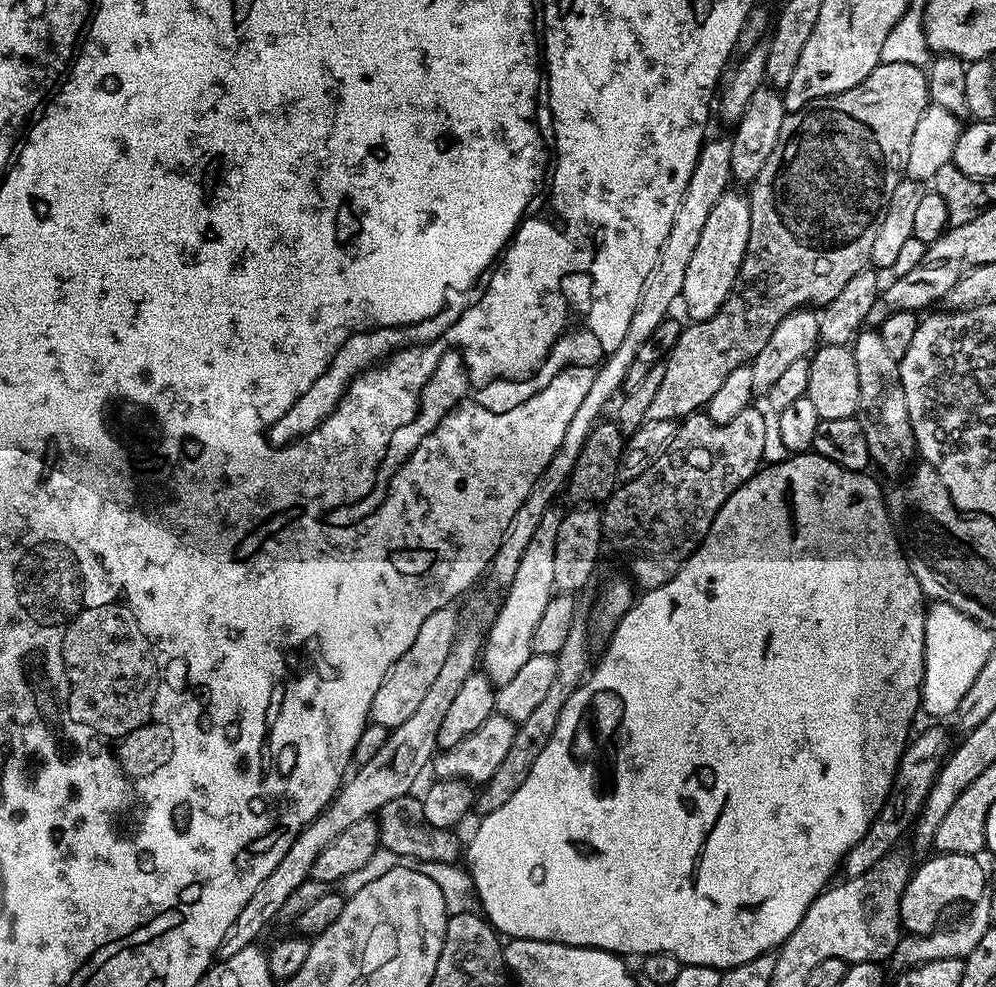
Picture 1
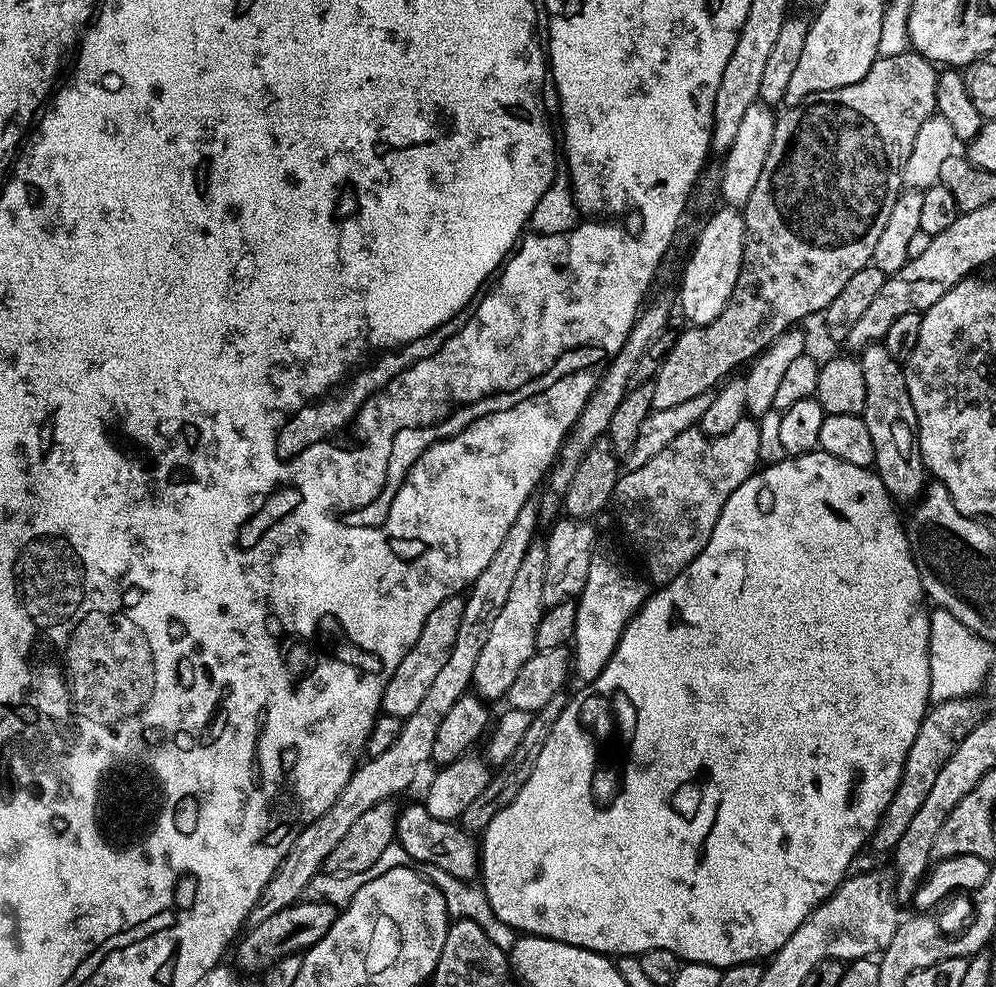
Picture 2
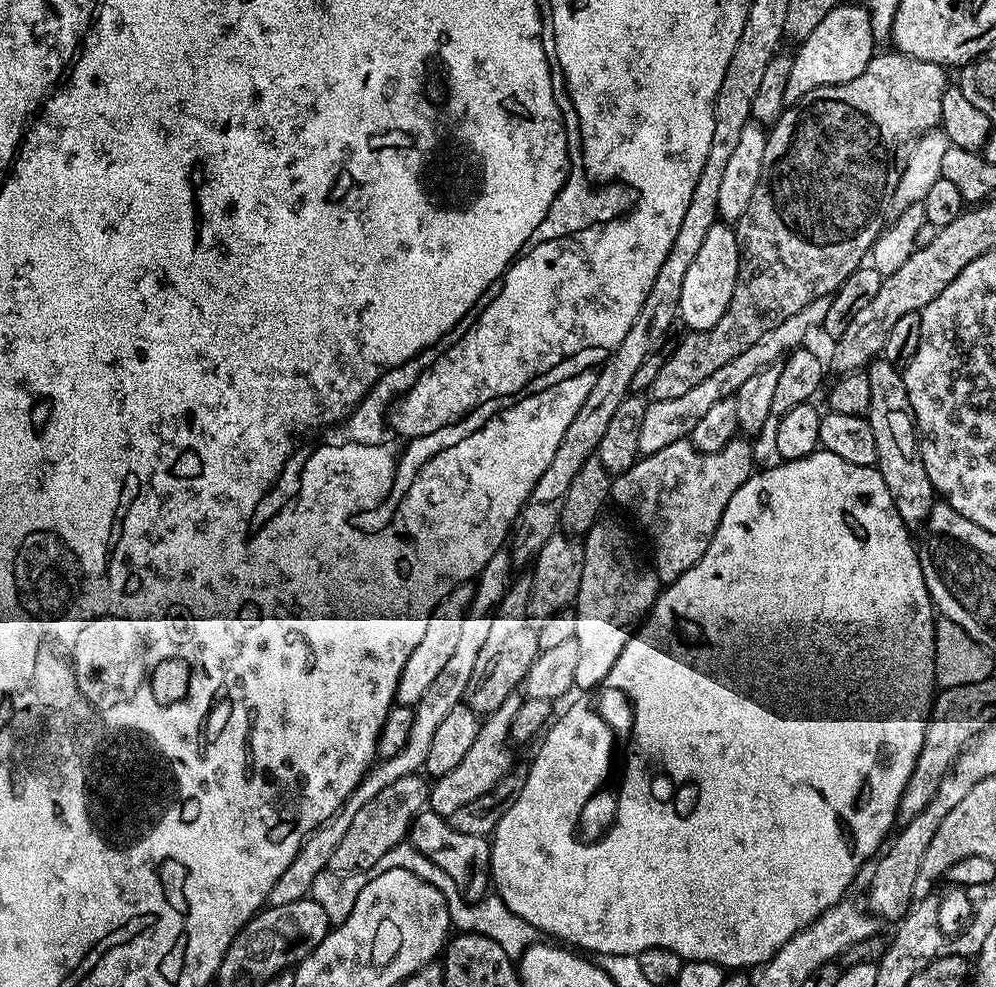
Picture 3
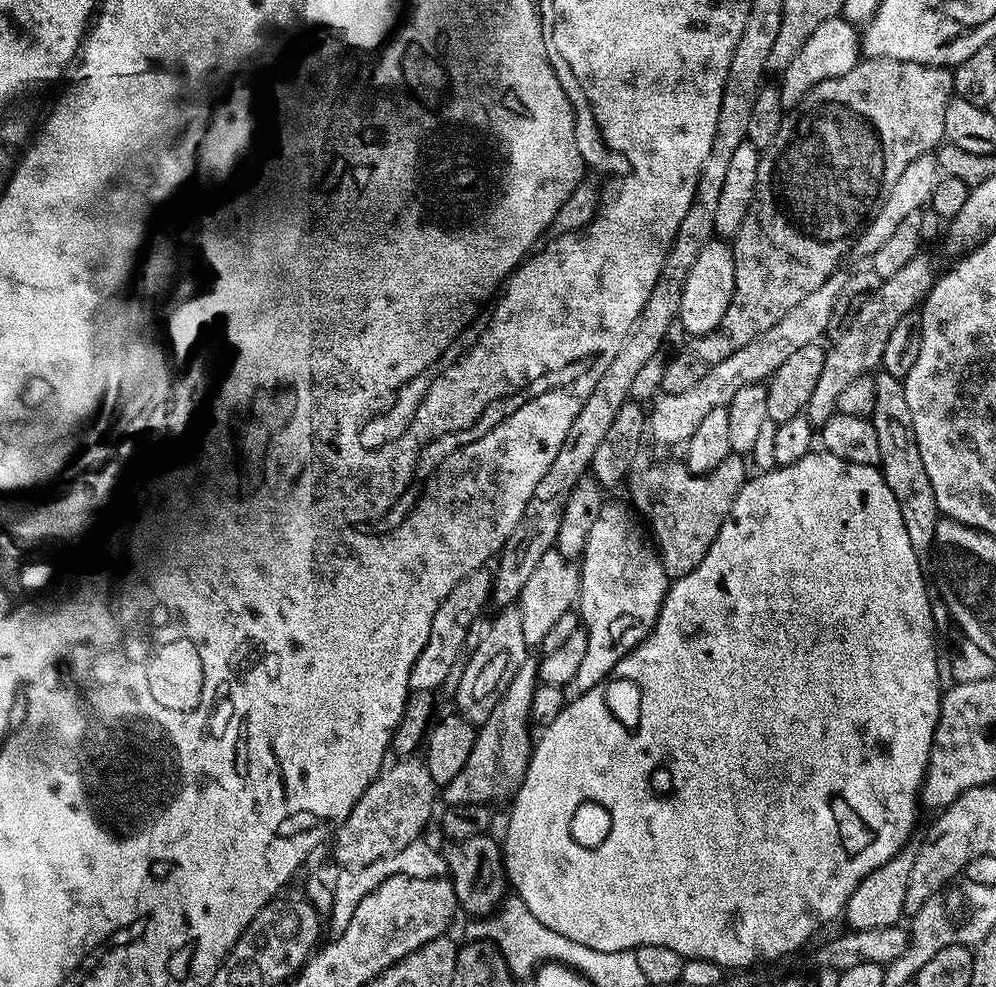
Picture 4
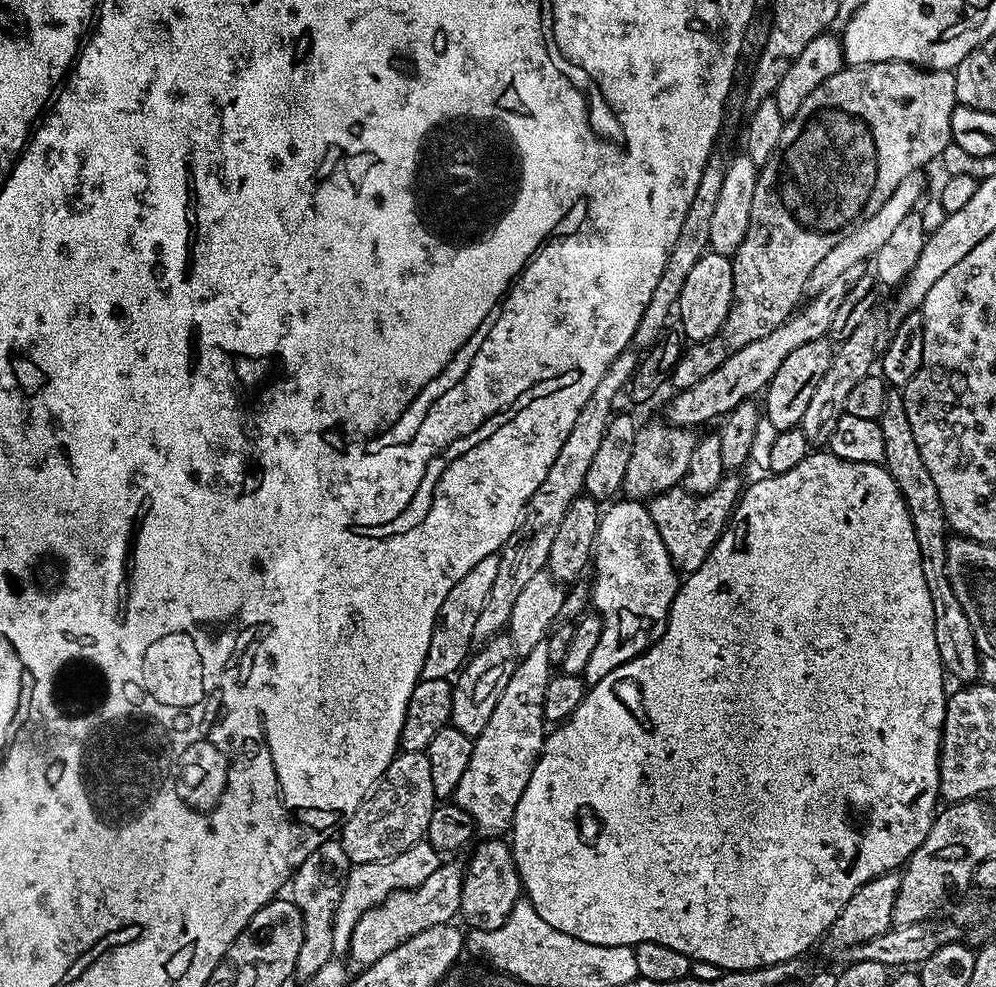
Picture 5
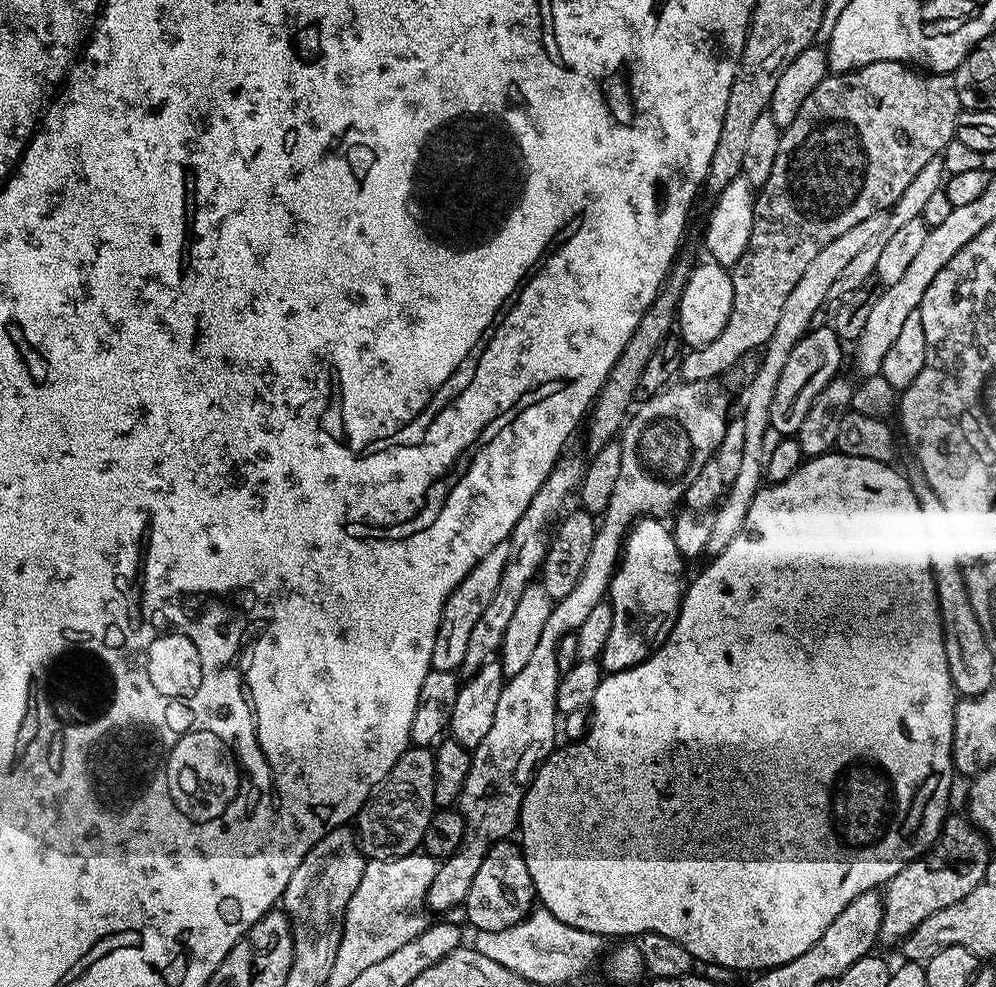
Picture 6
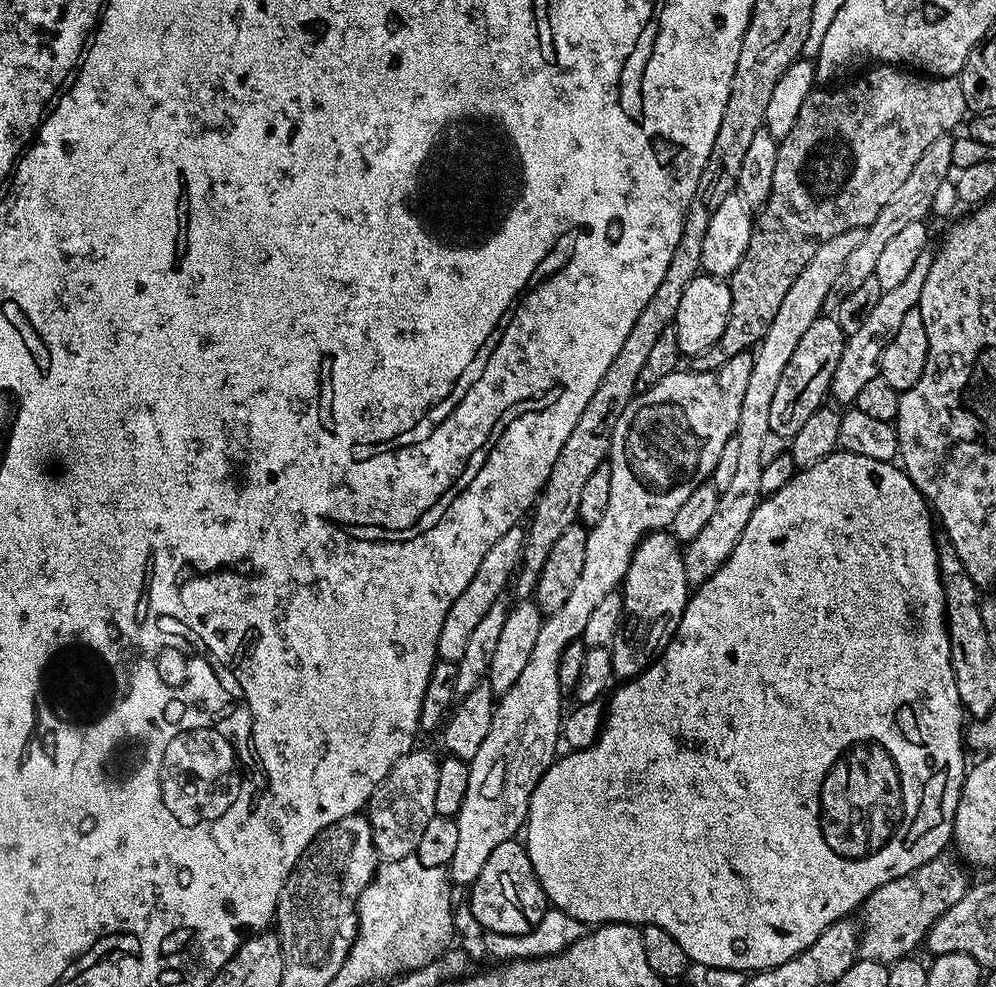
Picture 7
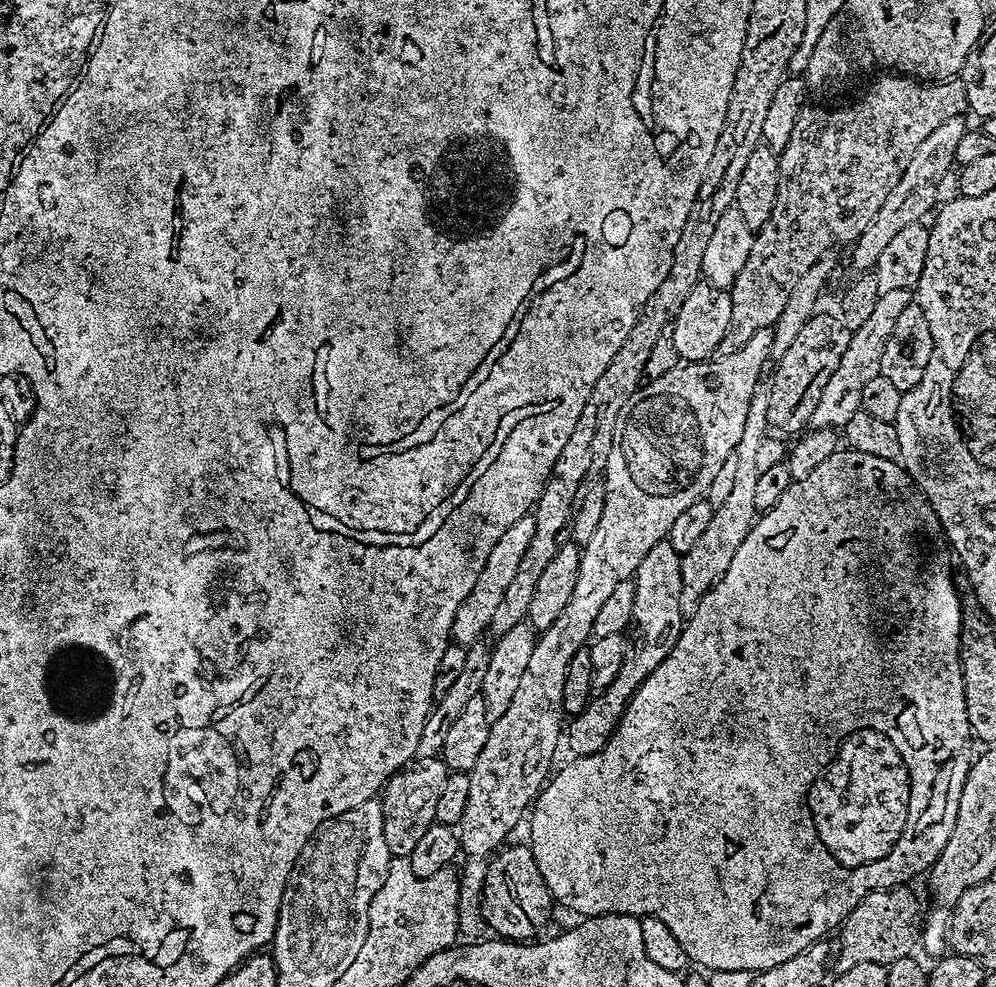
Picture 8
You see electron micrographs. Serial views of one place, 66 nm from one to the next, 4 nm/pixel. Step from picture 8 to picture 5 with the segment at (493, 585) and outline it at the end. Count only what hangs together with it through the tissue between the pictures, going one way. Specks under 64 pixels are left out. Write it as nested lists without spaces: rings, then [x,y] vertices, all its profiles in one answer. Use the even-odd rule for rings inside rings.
[[[498,555],[482,558],[478,566],[469,570],[459,582],[446,594],[446,602],[442,602],[442,610],[438,610],[438,618],[434,626],[434,634],[430,634],[430,650],[426,654],[426,662],[422,662],[420,679],[455,677],[464,667],[473,651],[474,625],[482,606],[486,606],[486,597],[494,583],[498,571]]]

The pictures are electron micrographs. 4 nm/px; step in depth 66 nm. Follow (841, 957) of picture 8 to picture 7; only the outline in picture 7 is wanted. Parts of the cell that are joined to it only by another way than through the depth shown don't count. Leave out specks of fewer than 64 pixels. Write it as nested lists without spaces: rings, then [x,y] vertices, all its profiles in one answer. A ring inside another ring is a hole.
[[[948,855],[935,856],[930,862],[918,866],[918,870],[902,878],[894,878],[886,882],[886,886],[878,886],[869,894],[862,905],[864,920],[859,959],[891,966],[897,960],[911,957],[915,953],[912,951],[927,941],[930,926],[934,926],[936,919],[946,914],[954,902],[962,899],[970,887],[970,879],[964,873],[965,865],[955,855]]]

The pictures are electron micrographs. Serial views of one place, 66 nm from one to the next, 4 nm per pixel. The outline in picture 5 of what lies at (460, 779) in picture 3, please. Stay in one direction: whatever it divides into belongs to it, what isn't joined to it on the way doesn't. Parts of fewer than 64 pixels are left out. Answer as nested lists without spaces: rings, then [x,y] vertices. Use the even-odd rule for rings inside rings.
[[[547,643],[534,646],[530,654],[519,657],[510,682],[506,682],[506,690],[502,690],[502,698],[498,698],[498,706],[494,706],[494,714],[490,714],[490,722],[486,722],[486,730],[474,737],[470,766],[466,766],[462,774],[462,782],[458,782],[454,803],[462,806],[474,818],[477,829],[484,834],[498,831],[507,833],[512,826],[518,802],[526,790],[526,782],[530,782],[530,774],[534,770],[536,760],[544,751],[546,739],[546,721],[544,719],[544,699],[546,686],[554,675],[554,665],[548,661]]]

